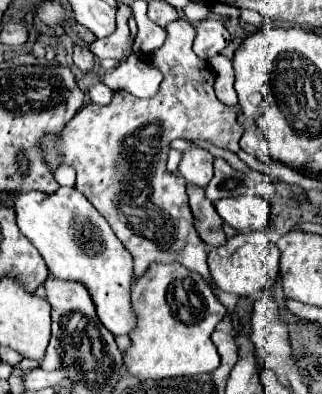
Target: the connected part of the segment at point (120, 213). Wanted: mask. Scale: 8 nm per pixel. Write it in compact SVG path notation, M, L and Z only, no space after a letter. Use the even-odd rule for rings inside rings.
M176 19L166 27L166 33L168 35L164 45L146 55L146 59L163 74L158 95L142 101L130 93L114 93L108 105L84 105L82 111L76 113L74 119L64 127L64 159L56 155L52 163L70 163L76 169L76 189L82 191L82 195L98 209L100 215L104 215L116 237L130 251L134 259L134 279L140 279L152 263L178 261L186 269L200 273L202 279L214 289L206 265L206 245L194 229L194 219L188 207L186 181L172 181L172 175L160 167L164 167L168 157L168 143L174 139L208 139L222 149L238 153L238 141L244 133L242 125L238 123L240 107L230 107L216 99L212 91L212 71L208 63L192 51L192 41L196 37L194 27L184 19Z

